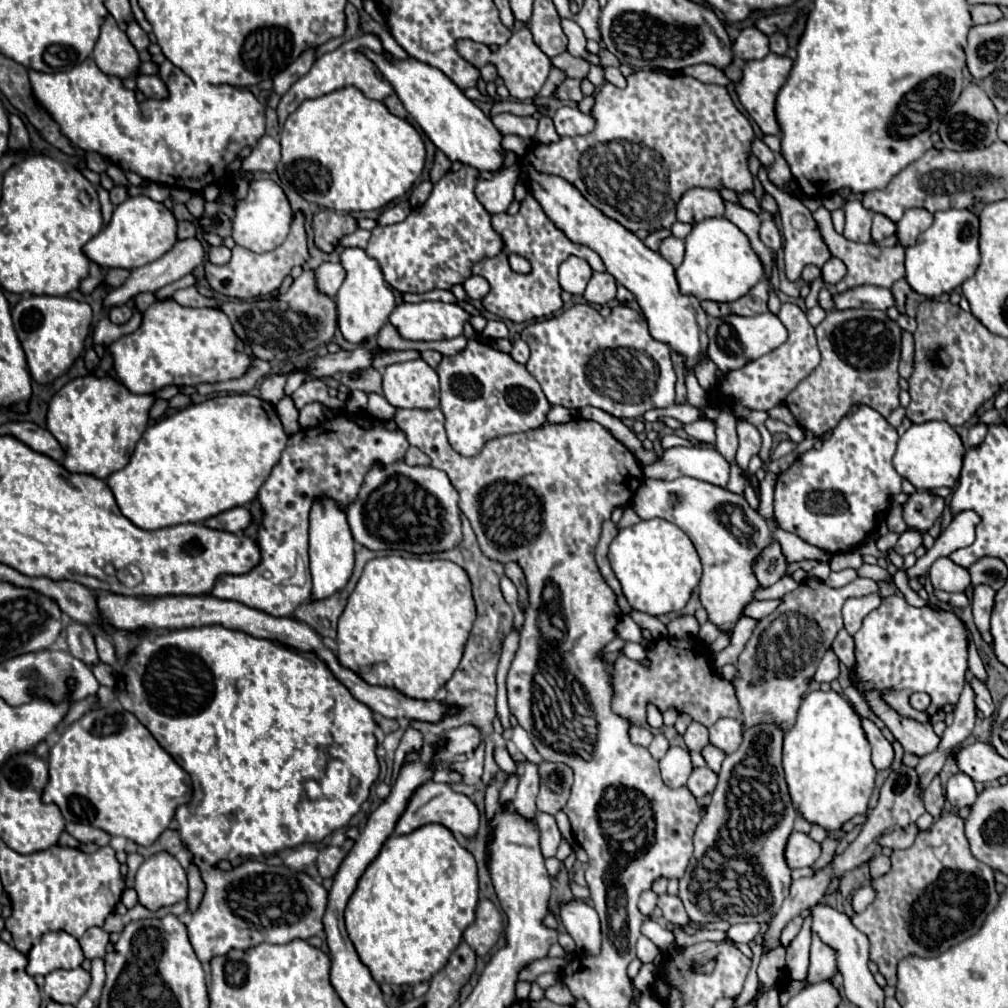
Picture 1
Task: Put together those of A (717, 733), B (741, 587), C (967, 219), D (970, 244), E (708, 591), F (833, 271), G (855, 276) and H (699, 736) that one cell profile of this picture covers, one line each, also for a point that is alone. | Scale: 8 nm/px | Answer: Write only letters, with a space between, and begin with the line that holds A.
A
B E
C D
F
G
H

